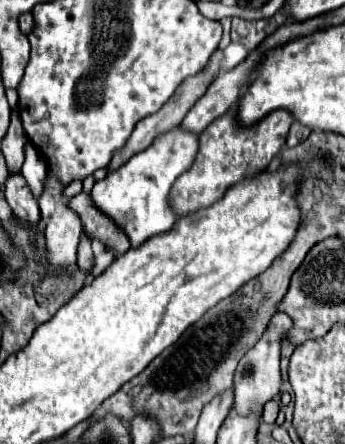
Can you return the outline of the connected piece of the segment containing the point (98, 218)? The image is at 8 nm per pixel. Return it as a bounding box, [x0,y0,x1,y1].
[67,193,131,257]

